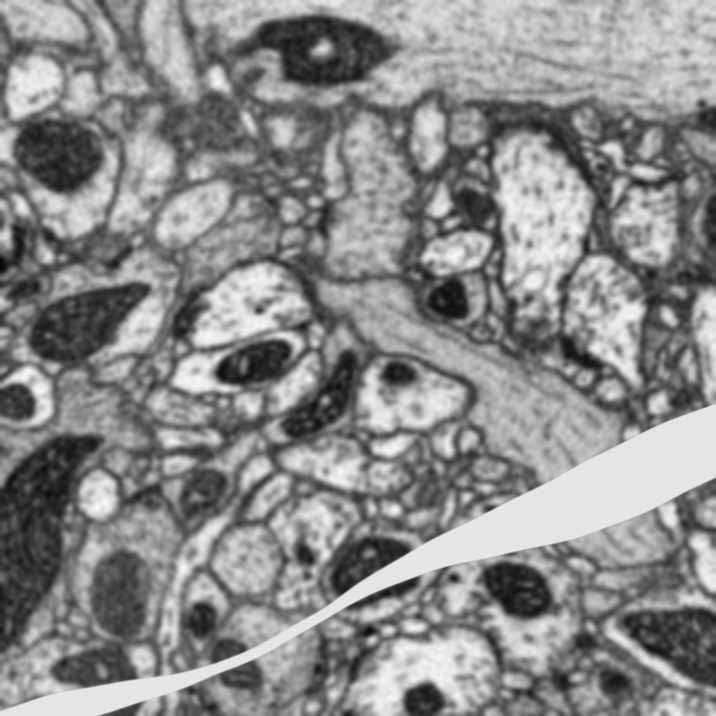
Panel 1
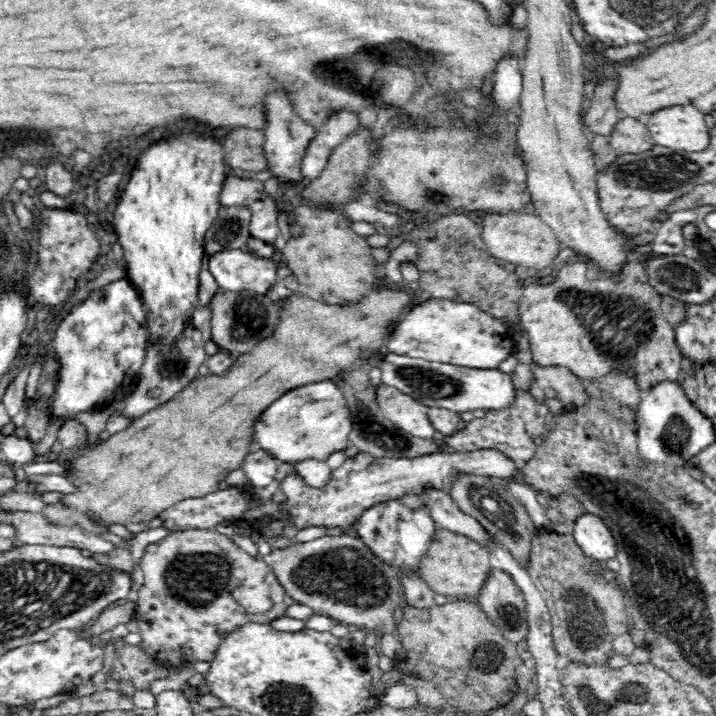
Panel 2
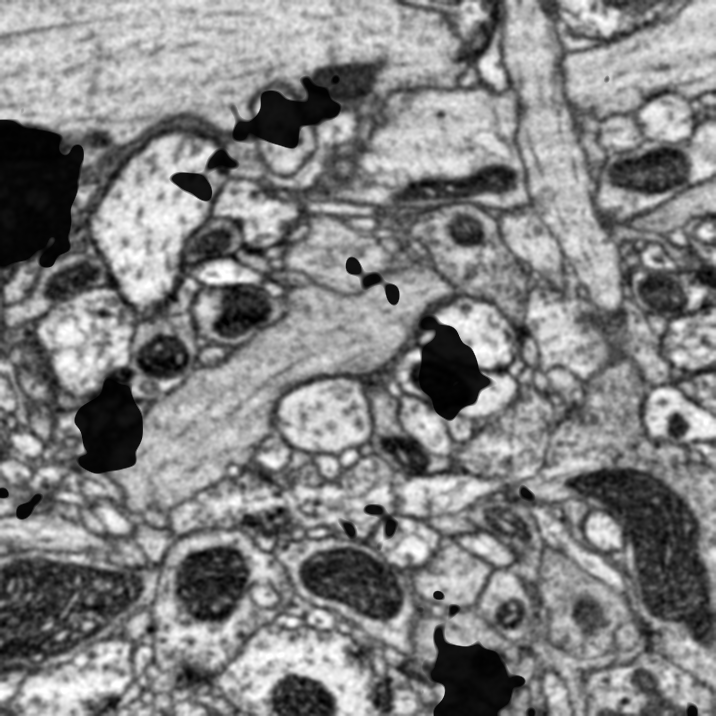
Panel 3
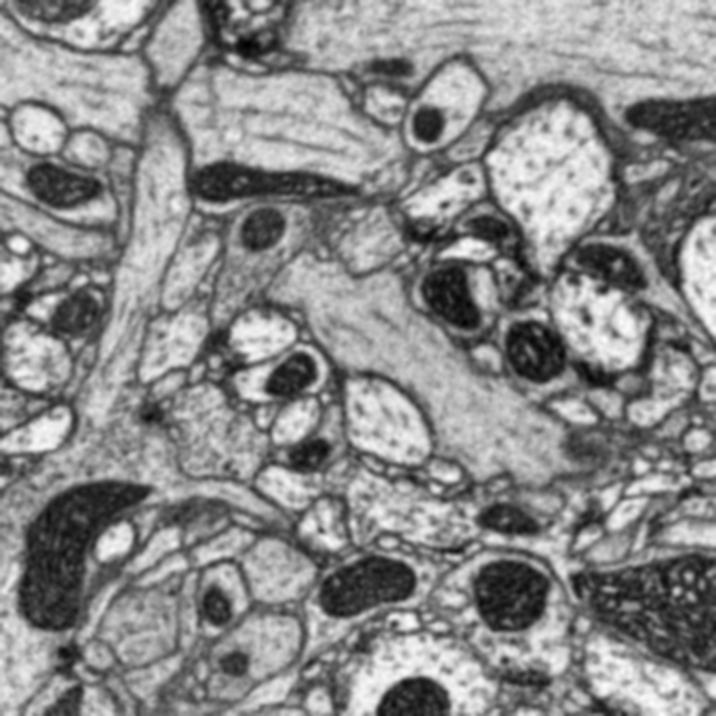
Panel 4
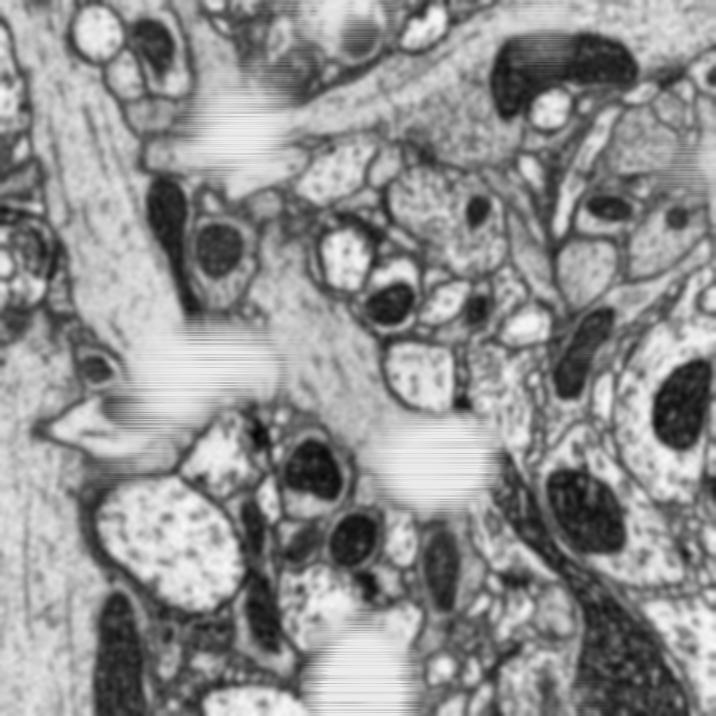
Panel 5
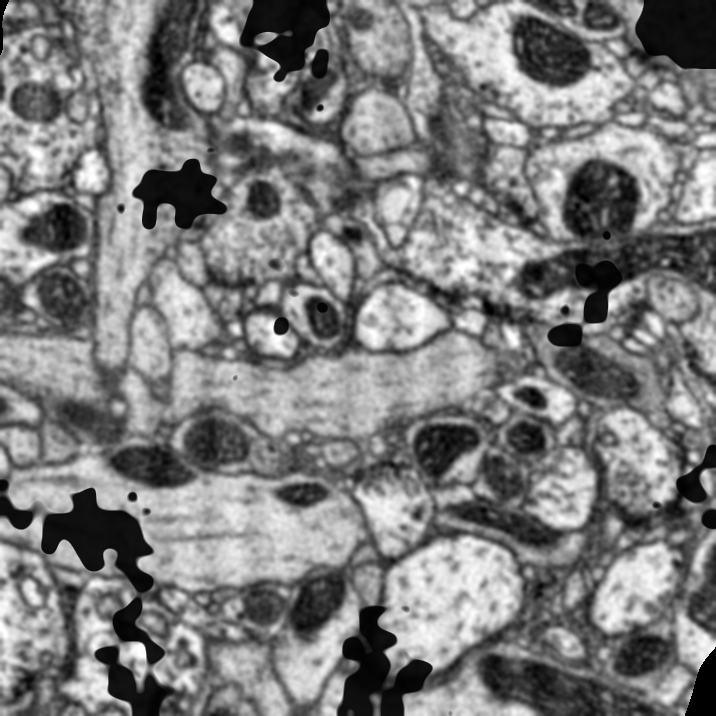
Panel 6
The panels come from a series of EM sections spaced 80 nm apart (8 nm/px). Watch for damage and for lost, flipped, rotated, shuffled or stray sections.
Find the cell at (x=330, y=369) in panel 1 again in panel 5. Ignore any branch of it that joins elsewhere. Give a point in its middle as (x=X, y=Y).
(x=457, y=331)

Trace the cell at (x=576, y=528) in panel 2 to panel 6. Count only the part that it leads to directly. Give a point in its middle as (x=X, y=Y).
(x=204, y=87)

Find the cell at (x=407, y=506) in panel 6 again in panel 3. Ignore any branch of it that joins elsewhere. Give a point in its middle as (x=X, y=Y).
(x=266, y=221)

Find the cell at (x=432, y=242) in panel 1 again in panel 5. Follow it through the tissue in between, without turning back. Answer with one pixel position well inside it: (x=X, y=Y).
(x=268, y=499)

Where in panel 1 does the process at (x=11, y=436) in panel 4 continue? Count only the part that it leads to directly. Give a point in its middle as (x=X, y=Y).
(x=21, y=400)

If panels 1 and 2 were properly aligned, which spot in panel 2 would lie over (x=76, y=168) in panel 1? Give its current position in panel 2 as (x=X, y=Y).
(x=635, y=186)

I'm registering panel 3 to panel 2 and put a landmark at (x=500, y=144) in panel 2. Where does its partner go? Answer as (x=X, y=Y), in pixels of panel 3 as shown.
(x=492, y=143)

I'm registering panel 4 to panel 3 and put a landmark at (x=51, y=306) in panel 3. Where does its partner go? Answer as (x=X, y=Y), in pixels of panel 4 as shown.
(x=639, y=295)

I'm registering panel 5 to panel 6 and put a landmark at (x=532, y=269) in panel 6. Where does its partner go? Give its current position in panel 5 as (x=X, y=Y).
(x=506, y=461)

